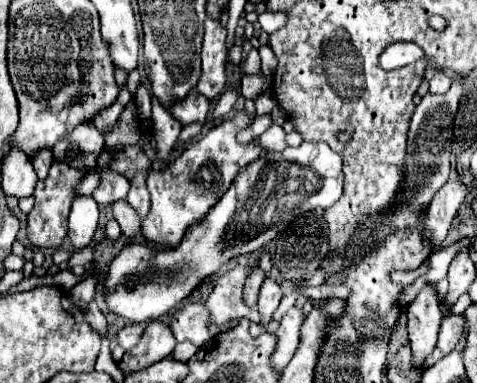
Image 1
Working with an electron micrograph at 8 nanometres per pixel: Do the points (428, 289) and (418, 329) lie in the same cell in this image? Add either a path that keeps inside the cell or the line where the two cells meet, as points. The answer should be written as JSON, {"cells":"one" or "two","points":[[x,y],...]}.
{"cells":"one","points":[[421,312],[421,327]]}

